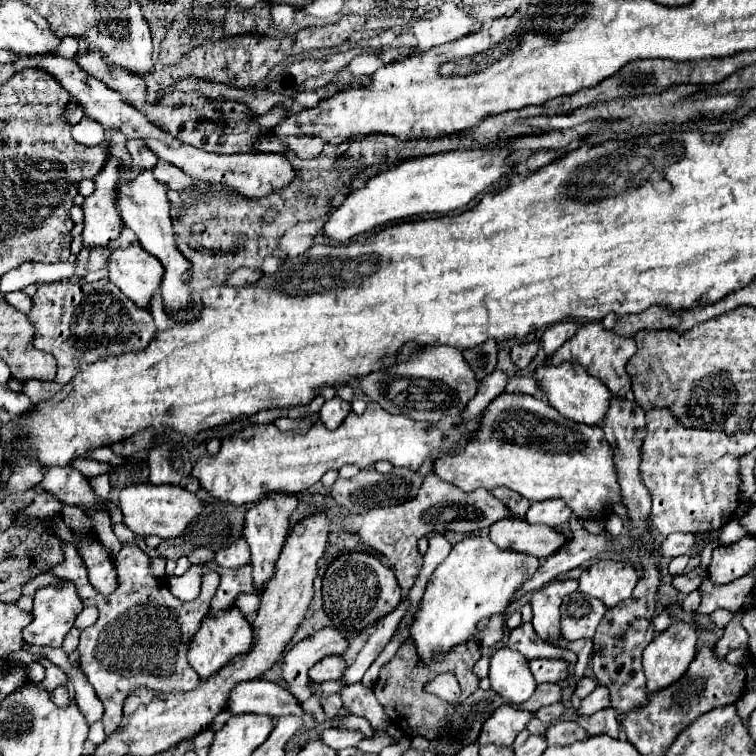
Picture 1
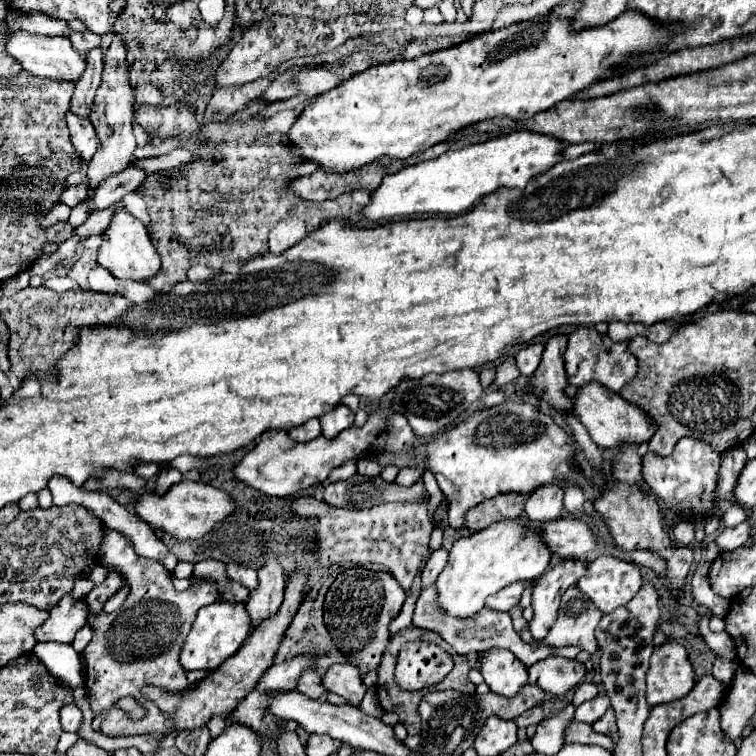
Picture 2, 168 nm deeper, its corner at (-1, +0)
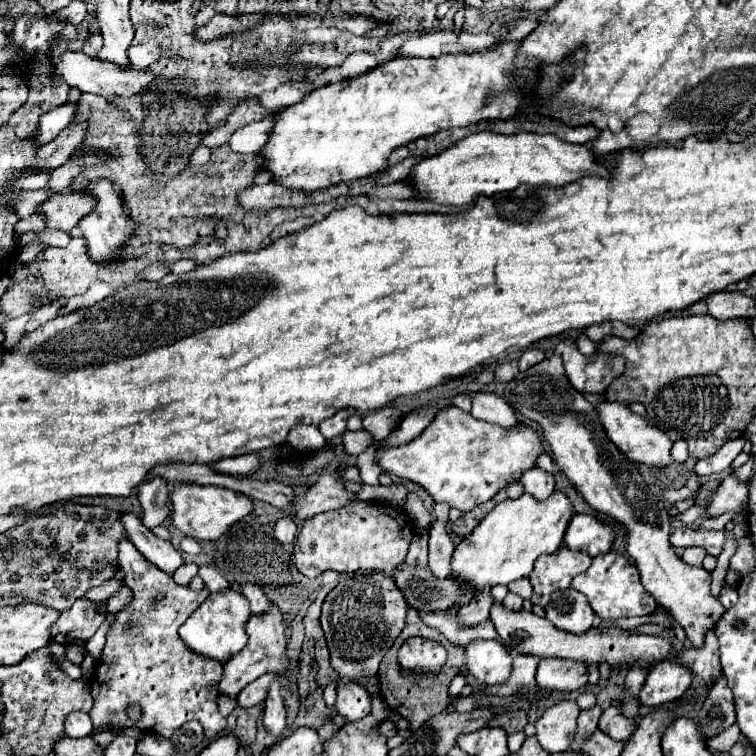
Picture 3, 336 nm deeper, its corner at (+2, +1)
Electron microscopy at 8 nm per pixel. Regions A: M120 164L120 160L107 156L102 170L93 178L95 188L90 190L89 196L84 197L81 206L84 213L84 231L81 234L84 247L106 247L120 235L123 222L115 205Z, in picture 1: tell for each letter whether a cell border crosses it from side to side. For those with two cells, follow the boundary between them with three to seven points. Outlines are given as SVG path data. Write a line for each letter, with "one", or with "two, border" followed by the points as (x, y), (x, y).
A: one

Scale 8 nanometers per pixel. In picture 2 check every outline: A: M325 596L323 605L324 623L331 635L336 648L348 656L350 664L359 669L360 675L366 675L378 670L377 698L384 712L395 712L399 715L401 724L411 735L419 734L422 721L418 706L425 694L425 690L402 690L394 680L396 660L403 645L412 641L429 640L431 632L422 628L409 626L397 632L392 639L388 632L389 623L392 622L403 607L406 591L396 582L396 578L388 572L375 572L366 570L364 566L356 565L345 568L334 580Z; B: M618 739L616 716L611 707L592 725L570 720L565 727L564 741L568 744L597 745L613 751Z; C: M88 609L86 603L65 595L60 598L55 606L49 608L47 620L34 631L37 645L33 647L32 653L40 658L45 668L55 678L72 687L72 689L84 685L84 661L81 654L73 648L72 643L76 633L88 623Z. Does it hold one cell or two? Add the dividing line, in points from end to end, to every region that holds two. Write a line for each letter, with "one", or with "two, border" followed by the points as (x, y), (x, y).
A: two, border (390, 638), (382, 653), (377, 669)
B: two, border (592, 725), (596, 731), (604, 733), (614, 744)
C: two, border (37, 643), (49, 640), (71, 644)

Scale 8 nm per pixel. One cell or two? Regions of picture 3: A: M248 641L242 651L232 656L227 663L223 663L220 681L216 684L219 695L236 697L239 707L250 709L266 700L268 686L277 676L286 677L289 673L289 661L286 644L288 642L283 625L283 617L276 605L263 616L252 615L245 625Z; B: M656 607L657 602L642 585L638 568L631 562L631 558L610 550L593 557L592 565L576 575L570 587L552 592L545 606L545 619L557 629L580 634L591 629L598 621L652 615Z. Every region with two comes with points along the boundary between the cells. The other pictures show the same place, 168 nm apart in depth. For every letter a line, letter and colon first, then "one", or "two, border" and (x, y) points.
A: two, border (277, 675), (274, 672), (261, 674), (235, 696)
B: two, border (570, 586), (576, 588), (584, 595), (598, 620)

